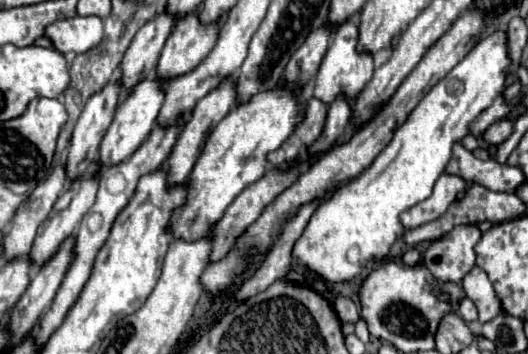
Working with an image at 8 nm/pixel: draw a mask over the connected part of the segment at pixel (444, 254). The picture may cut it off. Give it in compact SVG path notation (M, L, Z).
M476 223L454 227L444 237L432 241L424 251L426 267L438 279L460 283L460 279L476 265L474 245L480 241L480 237L482 231Z

